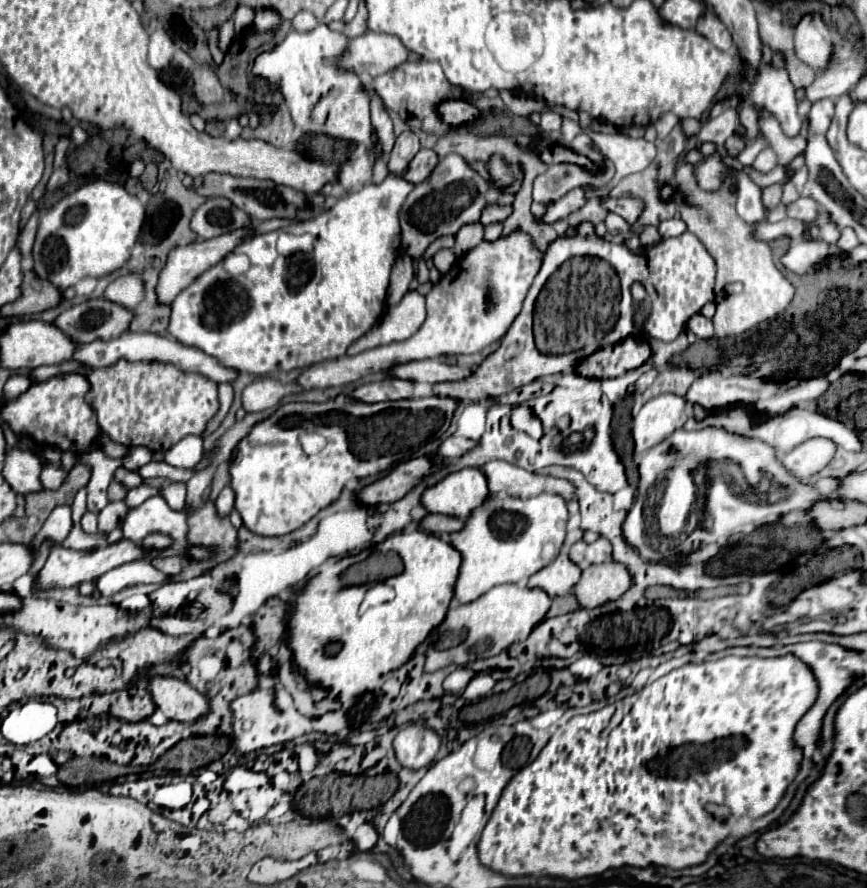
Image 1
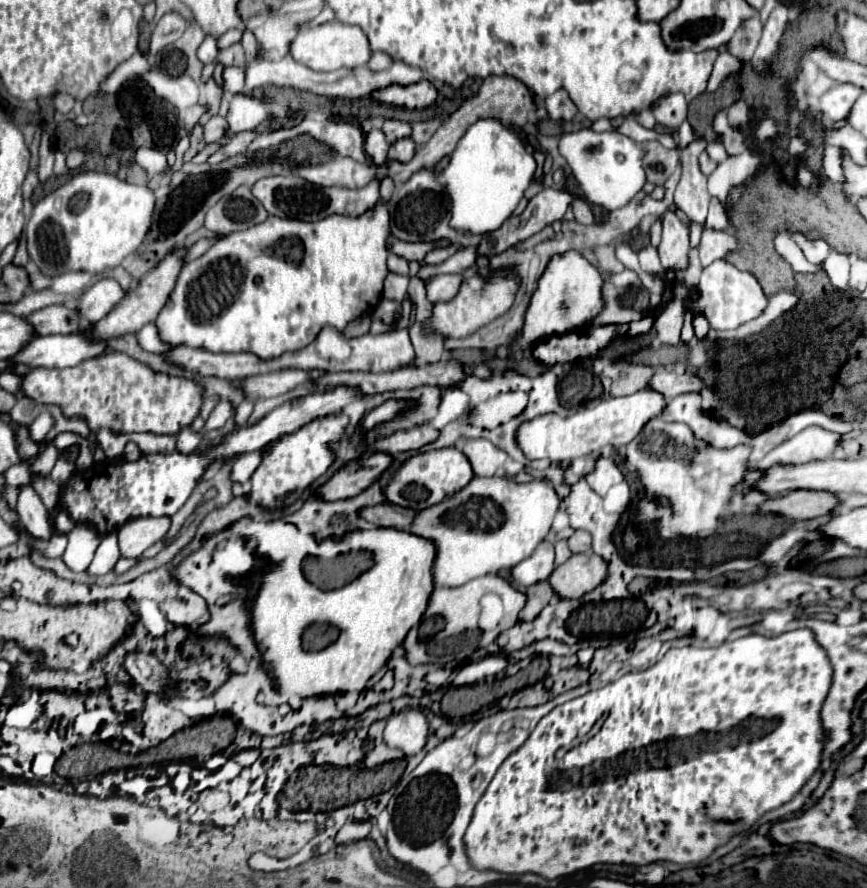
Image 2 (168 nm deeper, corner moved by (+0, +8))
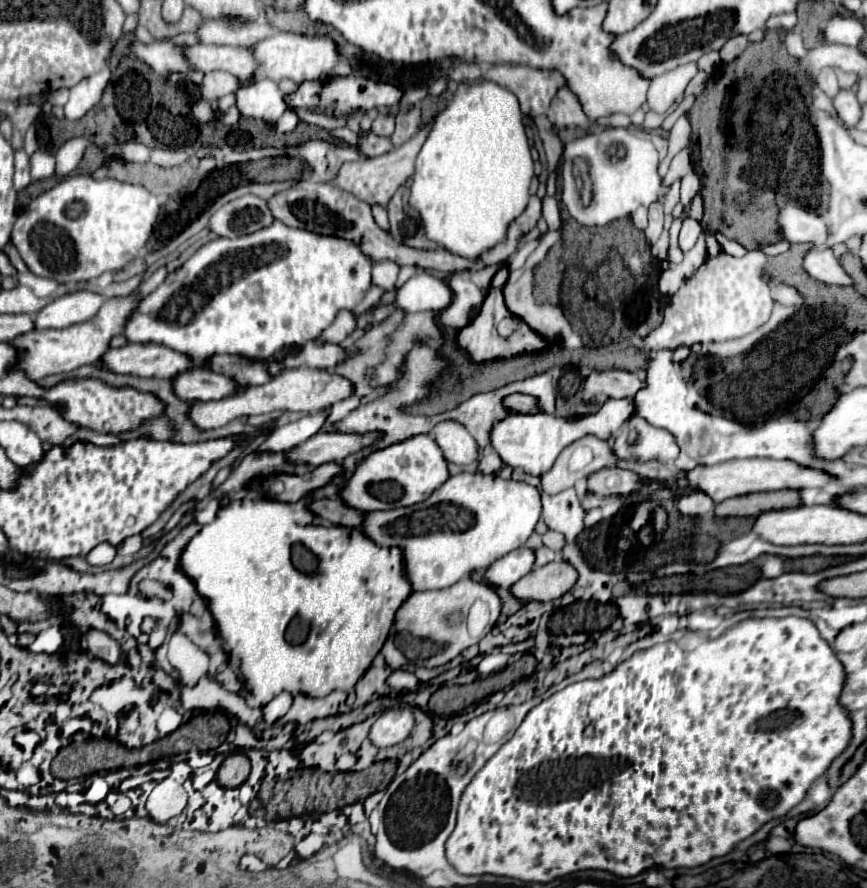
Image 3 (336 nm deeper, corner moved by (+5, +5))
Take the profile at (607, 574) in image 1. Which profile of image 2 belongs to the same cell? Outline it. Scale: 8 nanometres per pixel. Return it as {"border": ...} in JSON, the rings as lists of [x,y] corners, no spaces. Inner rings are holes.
{"border":[[[585,551],[557,565],[547,581],[557,597],[579,599],[583,593],[595,589],[595,585],[601,585],[603,577],[607,577],[607,563],[599,555]]]}

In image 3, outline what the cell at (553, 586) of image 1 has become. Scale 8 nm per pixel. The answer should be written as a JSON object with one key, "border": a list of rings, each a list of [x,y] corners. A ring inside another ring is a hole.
{"border":[[[522,546],[500,560],[496,560],[484,574],[488,584],[494,588],[510,588],[510,584],[516,584],[522,576],[526,576],[536,562],[536,552]]]}

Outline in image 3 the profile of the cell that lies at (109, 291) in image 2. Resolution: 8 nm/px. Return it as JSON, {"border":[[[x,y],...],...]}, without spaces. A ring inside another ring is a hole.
{"border":[[[80,290],[56,298],[34,318],[36,328],[68,328],[90,320],[102,306],[102,296],[96,292]]]}

